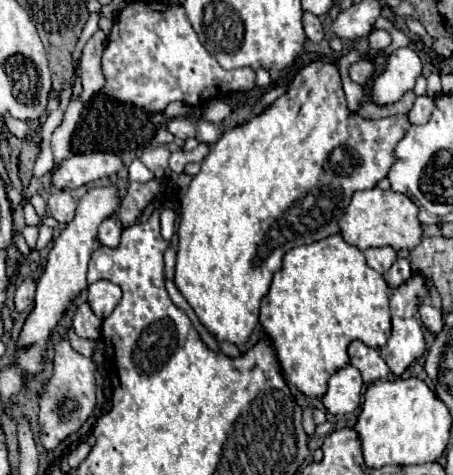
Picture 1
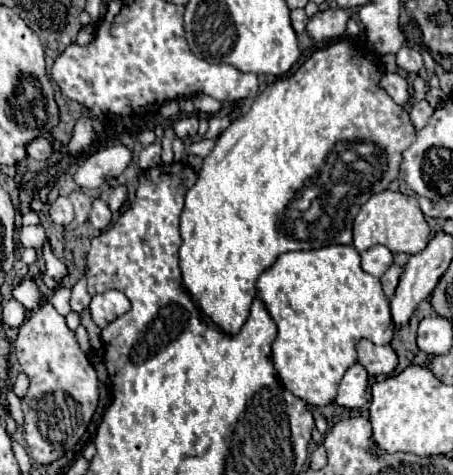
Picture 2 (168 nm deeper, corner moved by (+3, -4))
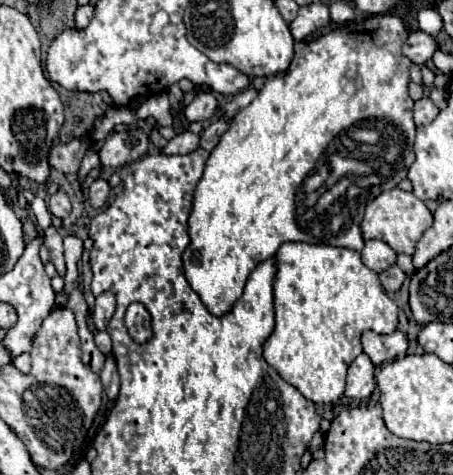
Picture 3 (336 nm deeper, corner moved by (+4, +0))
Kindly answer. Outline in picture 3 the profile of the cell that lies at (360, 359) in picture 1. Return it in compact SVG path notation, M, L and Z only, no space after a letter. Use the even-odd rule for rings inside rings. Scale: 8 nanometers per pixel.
M366 330L362 334L362 348L368 354L368 358L372 360L372 364L378 368L386 362L394 362L396 358L406 356L408 340L400 330L396 330L394 334L388 334L388 336L380 336L376 332Z

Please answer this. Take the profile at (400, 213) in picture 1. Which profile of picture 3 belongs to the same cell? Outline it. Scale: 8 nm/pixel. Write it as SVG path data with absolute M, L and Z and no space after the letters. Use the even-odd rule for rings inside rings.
M392 188L388 192L382 192L380 196L376 196L364 212L364 220L360 224L362 228L362 236L364 240L370 238L378 238L384 240L394 252L402 252L402 254L412 254L416 240L420 240L420 236L424 234L424 230L428 230L432 226L432 214L426 208L426 204L422 200L418 200L412 192L404 192L400 188Z

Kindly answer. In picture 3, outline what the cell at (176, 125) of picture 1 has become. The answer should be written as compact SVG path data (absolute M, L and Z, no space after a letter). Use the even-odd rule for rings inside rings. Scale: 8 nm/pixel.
M200 92L198 98L184 108L184 116L188 122L204 122L216 114L218 102L212 92Z

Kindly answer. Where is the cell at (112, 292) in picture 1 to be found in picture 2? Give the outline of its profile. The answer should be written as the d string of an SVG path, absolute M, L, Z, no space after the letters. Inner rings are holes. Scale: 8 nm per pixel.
M109 290L103 294L95 294L91 300L91 316L99 328L105 328L125 312L129 312L129 300L123 292Z

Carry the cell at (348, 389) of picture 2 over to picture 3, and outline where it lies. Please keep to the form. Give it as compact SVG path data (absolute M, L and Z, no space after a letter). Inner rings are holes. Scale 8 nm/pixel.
M360 354L350 366L346 376L346 392L348 398L368 398L374 392L374 366L366 354Z

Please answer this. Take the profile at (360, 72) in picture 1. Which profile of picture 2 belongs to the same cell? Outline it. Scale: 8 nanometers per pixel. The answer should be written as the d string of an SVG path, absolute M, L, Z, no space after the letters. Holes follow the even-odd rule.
M385 74L381 80L381 86L387 90L387 94L397 102L397 104L407 104L411 94L409 94L409 82L407 78L399 74Z

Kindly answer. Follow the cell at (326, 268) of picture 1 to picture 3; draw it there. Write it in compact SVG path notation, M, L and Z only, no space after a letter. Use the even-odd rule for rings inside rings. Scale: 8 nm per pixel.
M286 242L276 252L276 280L274 280L274 308L276 328L264 342L264 358L276 372L294 388L298 388L310 402L330 404L344 394L346 368L360 354L360 334L372 330L376 334L392 334L398 326L398 308L386 296L378 274L366 268L360 254L348 248L314 246L306 242Z

